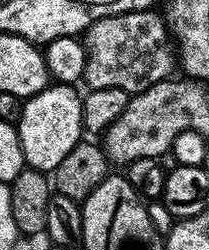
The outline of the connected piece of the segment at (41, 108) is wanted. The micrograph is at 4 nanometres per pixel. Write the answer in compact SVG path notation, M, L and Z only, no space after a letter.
M49 85L41 93L32 95L30 99L24 102L23 112L21 113L17 126L19 128L19 136L21 137L21 149L25 153L25 161L27 162L28 168L44 173L54 173L54 171L57 169L57 165L61 165L61 161L65 161L65 156L68 155L69 149L76 147L77 144L84 138L85 132L83 130L83 122L81 121L81 105L83 104L83 100L80 92L77 93L75 90L76 88L71 85Z

